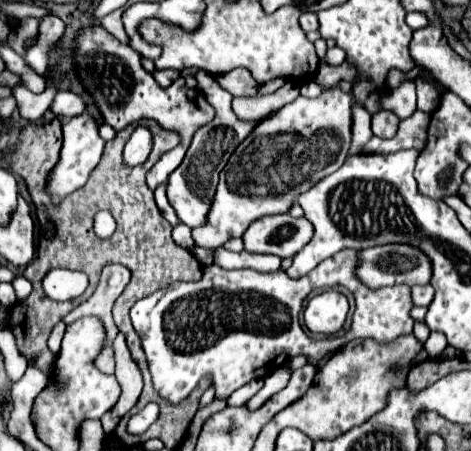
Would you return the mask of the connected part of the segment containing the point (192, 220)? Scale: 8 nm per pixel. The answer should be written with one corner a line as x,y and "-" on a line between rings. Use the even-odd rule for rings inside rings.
198,71
196,79
198,79
198,89
208,97
208,101
216,109
216,117
208,125
200,127
194,133
194,139
188,147
188,153
186,153
182,165
176,169
176,173
170,175
170,179
167,181
166,191
170,204
176,209
176,215
180,217
182,223
186,223
191,229
204,225
204,221
208,219
208,209
212,205
212,197
214,197
214,191
218,187
220,171
228,163
234,149
244,141
244,137
256,125
256,123
240,121
234,115
234,111
230,109
232,97
214,81
212,75
208,75
206,71

